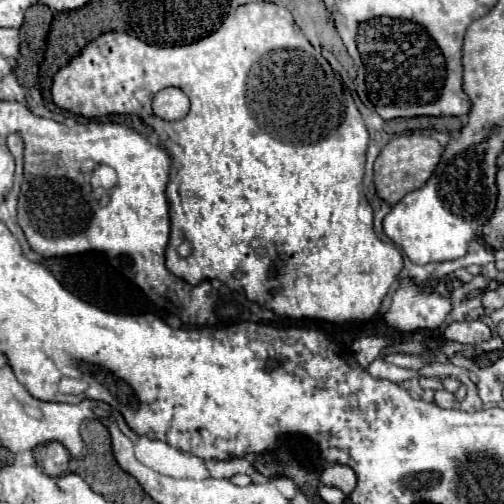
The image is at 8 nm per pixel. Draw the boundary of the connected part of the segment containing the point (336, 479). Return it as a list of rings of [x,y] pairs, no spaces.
[[[334,464],[322,472],[322,484],[336,486],[344,494],[350,494],[356,488],[356,472],[350,466]]]

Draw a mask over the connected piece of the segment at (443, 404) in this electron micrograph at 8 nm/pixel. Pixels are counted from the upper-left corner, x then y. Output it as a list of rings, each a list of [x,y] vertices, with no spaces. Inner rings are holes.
[[[438,390],[438,392],[434,394],[434,402],[436,402],[440,408],[452,408],[452,406],[456,404],[454,396],[452,396],[448,390]]]

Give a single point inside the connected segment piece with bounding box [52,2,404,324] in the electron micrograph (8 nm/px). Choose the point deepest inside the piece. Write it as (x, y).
(275, 147)

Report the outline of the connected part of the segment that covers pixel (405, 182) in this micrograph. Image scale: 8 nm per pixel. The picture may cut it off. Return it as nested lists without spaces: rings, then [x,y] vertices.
[[[404,134],[404,136],[398,136],[398,138],[390,140],[382,148],[380,156],[374,162],[376,194],[392,206],[398,204],[408,192],[426,184],[426,180],[432,176],[434,168],[438,166],[442,152],[444,152],[444,148],[438,140],[426,138],[422,134]]]

